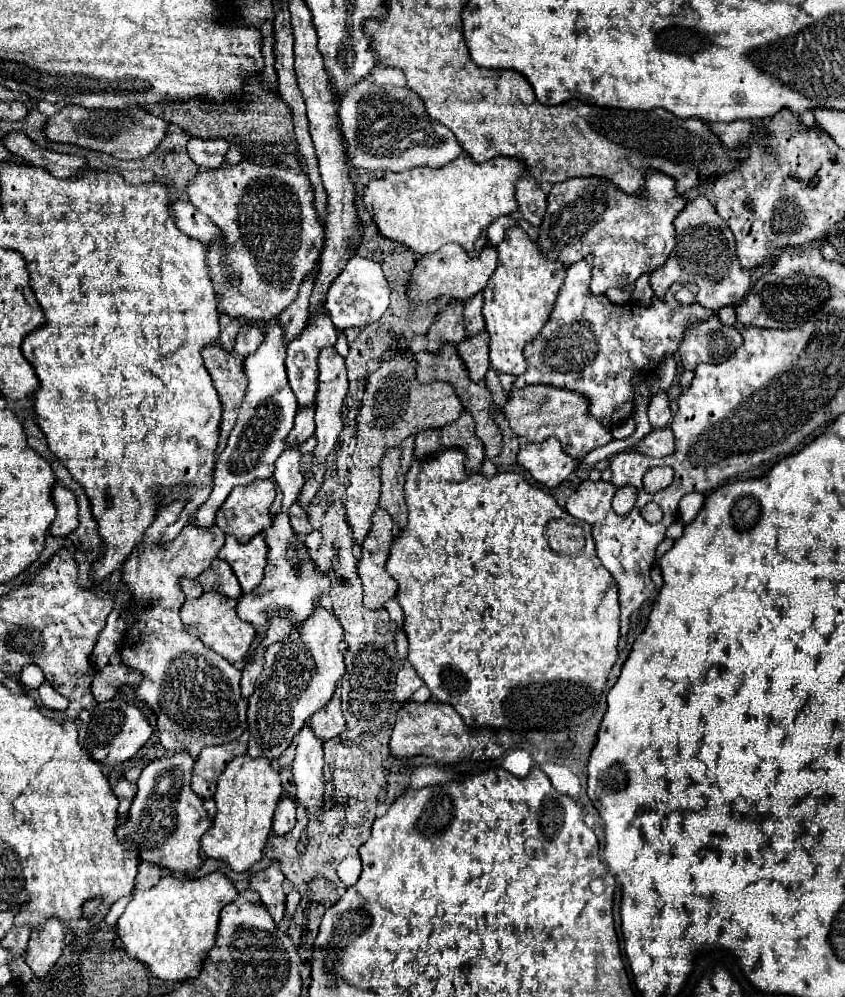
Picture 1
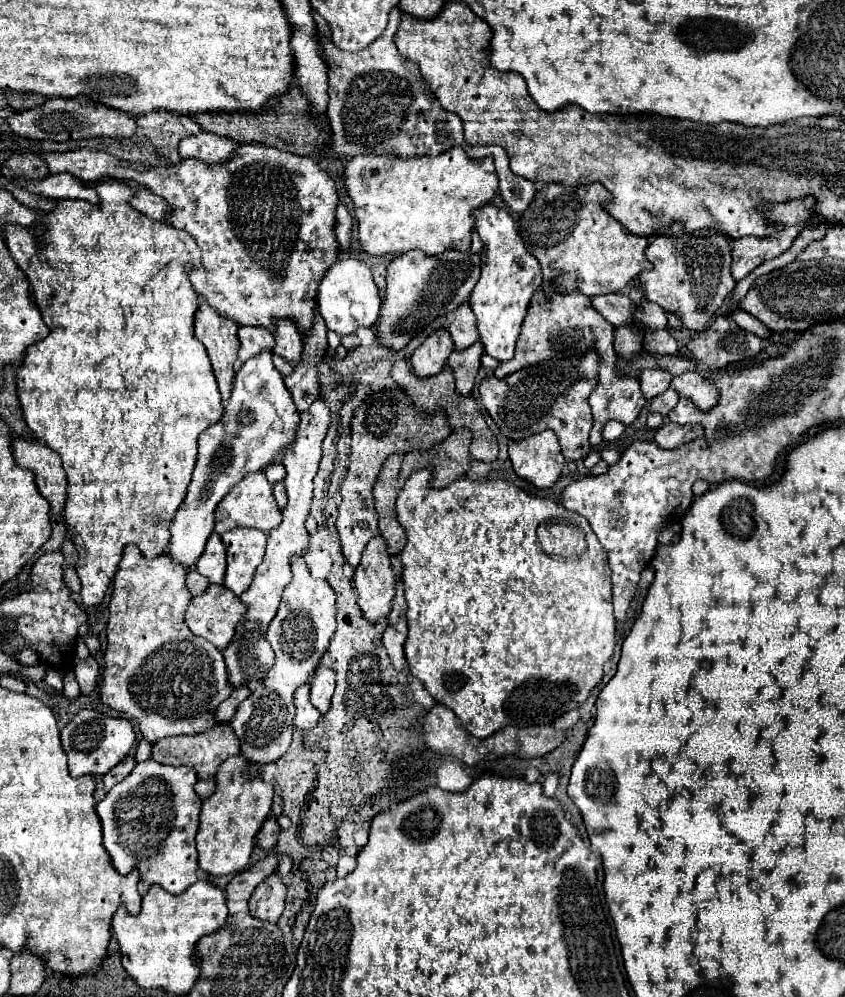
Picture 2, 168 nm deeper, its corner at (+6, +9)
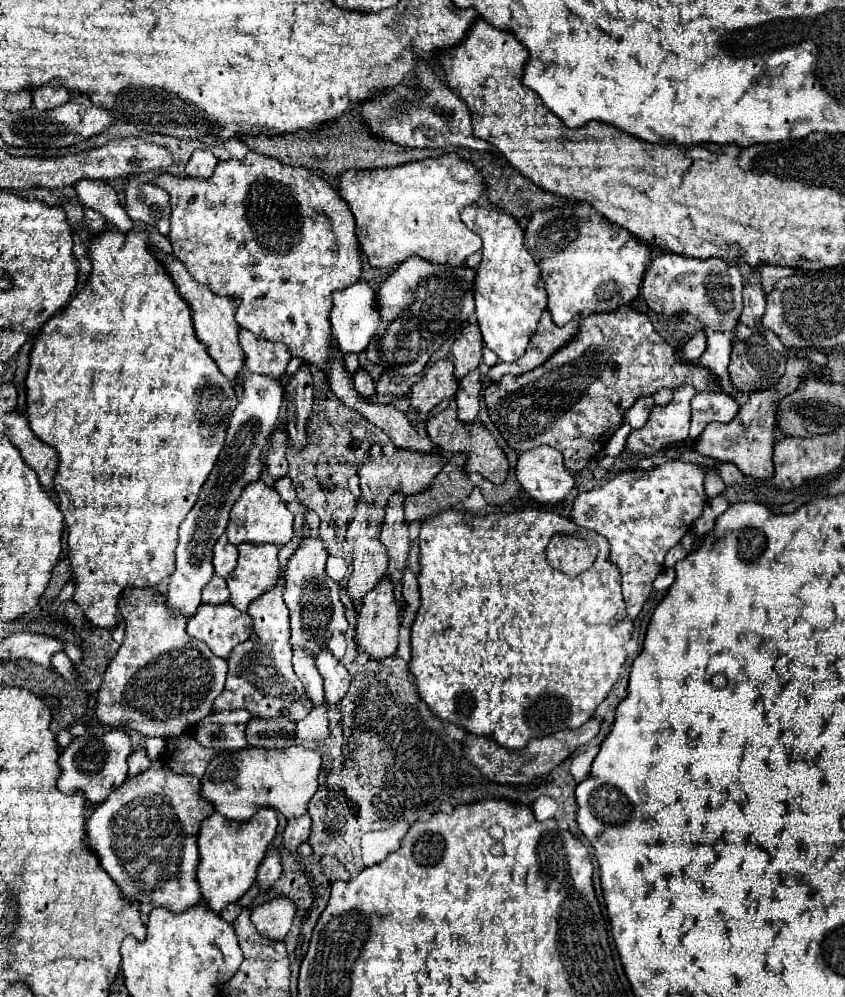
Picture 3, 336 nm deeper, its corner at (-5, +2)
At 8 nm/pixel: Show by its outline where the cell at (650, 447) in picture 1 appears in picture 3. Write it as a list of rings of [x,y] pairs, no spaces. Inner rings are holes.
[[[788,359],[786,365],[786,373],[780,379],[780,385],[776,385],[776,389],[766,389],[760,393],[752,393],[750,399],[742,405],[742,409],[738,411],[738,415],[730,421],[730,423],[710,423],[702,435],[698,437],[698,441],[692,443],[692,449],[700,455],[718,459],[718,461],[728,461],[734,463],[742,473],[752,475],[752,477],[760,477],[760,479],[768,479],[772,477],[772,445],[776,439],[776,401],[780,401],[780,397],[786,397],[788,393],[794,393],[798,389],[800,377],[804,373],[816,371],[818,367],[806,359]]]

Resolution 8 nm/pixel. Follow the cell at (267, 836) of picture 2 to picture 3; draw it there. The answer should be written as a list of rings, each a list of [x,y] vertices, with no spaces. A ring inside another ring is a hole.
[[[276,847],[270,849],[270,853],[264,857],[258,869],[258,883],[260,889],[268,889],[276,883],[276,879],[282,875],[282,861],[280,861],[280,851]]]

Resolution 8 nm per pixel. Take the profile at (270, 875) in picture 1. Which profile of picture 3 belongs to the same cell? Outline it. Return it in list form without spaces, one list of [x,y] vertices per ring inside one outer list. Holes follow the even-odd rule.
[[[276,897],[252,909],[252,923],[256,925],[258,933],[268,939],[282,941],[292,927],[292,919],[296,913],[296,905],[288,897]]]

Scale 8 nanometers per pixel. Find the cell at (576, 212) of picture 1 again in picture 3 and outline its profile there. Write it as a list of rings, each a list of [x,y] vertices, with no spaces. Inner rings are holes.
[[[586,201],[536,211],[526,225],[526,249],[542,269],[548,293],[548,311],[556,325],[566,325],[576,315],[588,315],[594,311],[604,313],[620,305],[630,305],[638,297],[644,271],[652,261],[650,246],[637,241],[628,229],[612,225],[608,219],[598,215],[592,205],[588,207]]]

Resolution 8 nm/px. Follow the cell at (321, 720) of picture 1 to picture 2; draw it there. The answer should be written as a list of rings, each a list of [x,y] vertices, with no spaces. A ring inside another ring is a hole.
[[[319,664],[309,680],[311,684],[311,702],[313,706],[317,706],[317,710],[321,714],[325,714],[331,706],[331,696],[335,690],[335,670],[331,670],[329,666]]]

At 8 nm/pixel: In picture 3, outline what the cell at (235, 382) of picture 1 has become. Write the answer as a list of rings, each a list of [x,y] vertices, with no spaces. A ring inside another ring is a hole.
[[[164,257],[162,259],[170,277],[174,279],[174,283],[178,285],[178,291],[182,293],[182,297],[190,303],[190,309],[192,309],[192,317],[194,317],[194,329],[196,329],[196,337],[200,341],[204,341],[208,345],[208,353],[210,357],[218,363],[220,367],[220,373],[228,379],[228,381],[236,381],[236,377],[240,377],[240,373],[244,371],[244,351],[242,351],[242,345],[238,341],[238,325],[236,325],[236,319],[234,319],[234,311],[236,311],[236,305],[232,299],[222,299],[218,295],[214,295],[208,287],[204,287],[202,283],[198,283],[186,269],[184,265],[174,257]]]

